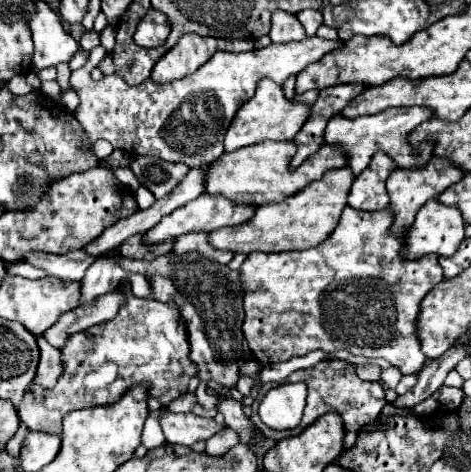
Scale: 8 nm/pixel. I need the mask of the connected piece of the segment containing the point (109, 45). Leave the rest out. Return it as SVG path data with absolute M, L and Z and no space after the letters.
M114 26L106 27L100 34L100 44L106 49L107 53L111 53L116 43L116 31Z

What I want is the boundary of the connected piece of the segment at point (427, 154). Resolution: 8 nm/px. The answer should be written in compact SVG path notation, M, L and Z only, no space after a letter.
M417 105L411 109L385 109L383 113L377 115L367 115L367 117L355 117L353 121L347 117L333 117L335 121L327 124L325 141L327 143L341 143L343 149L347 151L349 157L349 167L355 175L359 175L371 161L371 157L377 151L385 151L389 157L397 161L401 169L411 169L411 167L421 167L431 159L431 145L423 145L419 153L411 153L411 145L407 145L407 137L411 131L415 131L417 125L423 121L431 119L431 113L427 109L419 109Z

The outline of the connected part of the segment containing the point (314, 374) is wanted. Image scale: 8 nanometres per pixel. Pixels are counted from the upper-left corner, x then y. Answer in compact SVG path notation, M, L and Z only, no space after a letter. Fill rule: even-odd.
M319 361L317 365L309 367L309 369L301 369L301 371L295 371L289 381L303 381L307 383L307 389L309 389L309 395L307 395L307 407L305 407L305 413L303 413L303 419L299 423L301 429L305 429L309 423L317 421L319 417L323 417L325 413L329 411L339 411L343 421L345 421L345 447L349 449L353 443L355 443L355 437L359 433L359 429L367 423L373 423L381 409L385 407L385 391L381 387L381 383L367 383L367 381L361 381L357 375L355 375L355 365L349 363L349 361Z

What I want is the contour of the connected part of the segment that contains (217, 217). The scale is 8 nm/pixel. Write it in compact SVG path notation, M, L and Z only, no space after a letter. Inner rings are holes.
M203 193L201 197L197 197L195 201L189 201L187 205L175 209L171 215L163 217L161 223L157 223L153 229L149 229L143 237L145 243L163 243L165 239L171 239L171 237L179 237L179 235L185 235L185 229L197 229L197 231L205 231L205 233L211 233L215 229L221 229L221 227L227 227L227 225L241 225L245 223L247 219L251 219L255 215L255 209L257 205L247 205L247 203L233 203L225 197L211 197L207 193Z

